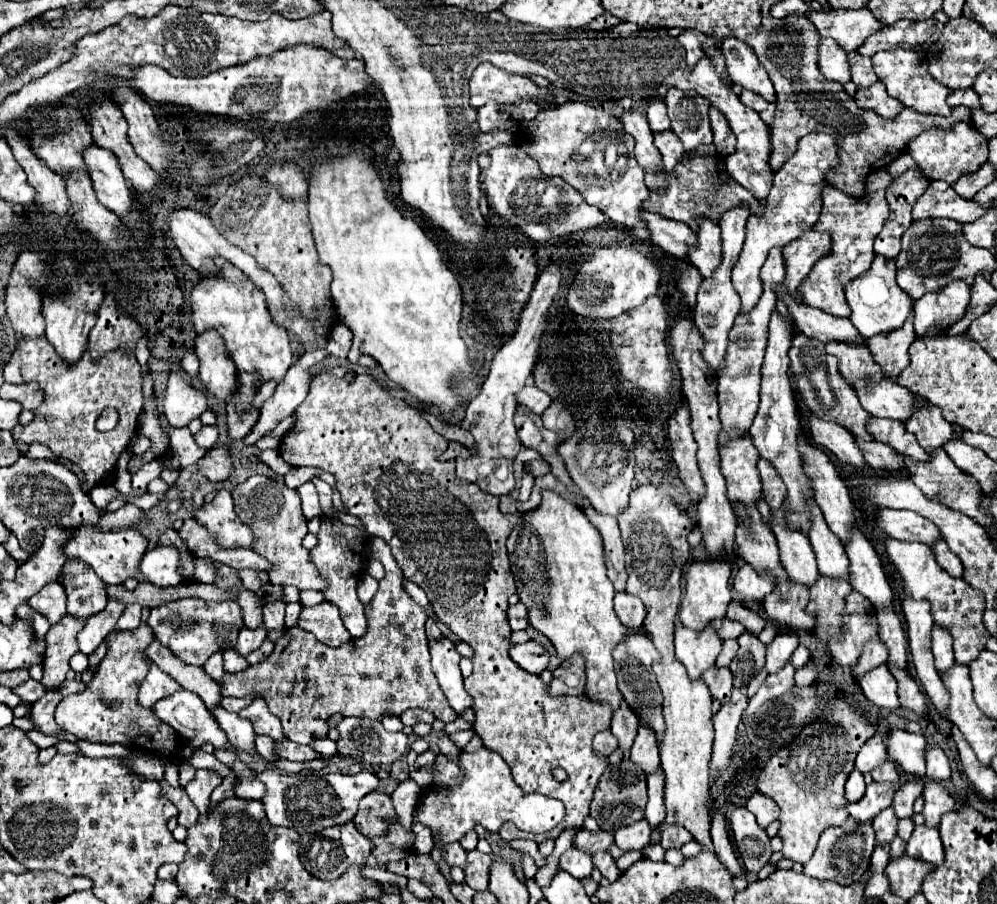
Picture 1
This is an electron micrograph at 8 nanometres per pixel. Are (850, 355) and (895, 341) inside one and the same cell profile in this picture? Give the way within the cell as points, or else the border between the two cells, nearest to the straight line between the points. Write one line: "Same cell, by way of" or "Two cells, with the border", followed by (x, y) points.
Two cells, with the border (866, 345), (866, 347), (869, 348), (869, 352), (871, 352), (871, 356), (873, 356), (873, 360), (879, 366), (881, 366), (884, 377)

